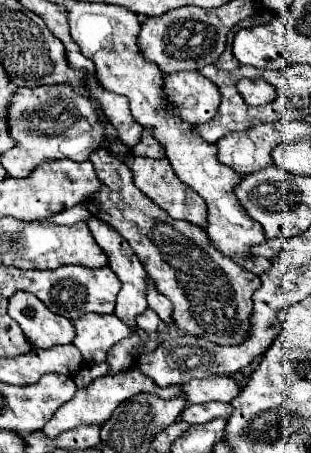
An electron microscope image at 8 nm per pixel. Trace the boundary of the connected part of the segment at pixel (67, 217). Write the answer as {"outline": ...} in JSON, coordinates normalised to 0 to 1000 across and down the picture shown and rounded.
{"outline":[[[251,450],[251,455],[238,455],[238,459],[212,464],[212,468],[174,472],[174,477],[167,477],[154,490],[167,490],[167,494],[238,494],[238,490],[277,486],[277,477],[302,477],[302,472],[289,472],[289,464],[283,464],[277,455]]]}

